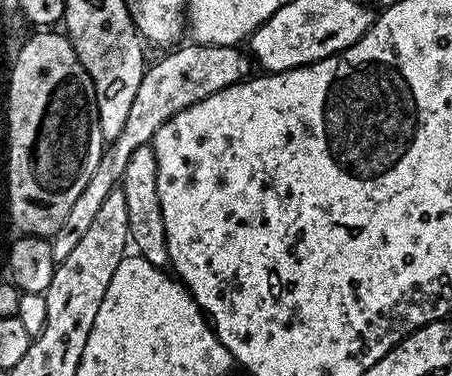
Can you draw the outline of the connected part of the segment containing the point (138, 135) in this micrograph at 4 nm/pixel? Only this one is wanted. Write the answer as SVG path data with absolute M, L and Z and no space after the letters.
M179 45L174 48L179 48L179 50L171 49L166 52L171 52L171 54L164 55L159 62L151 61L147 65L146 75L140 80L140 88L136 88L132 109L128 112L120 136L113 138L105 147L96 172L92 172L92 180L88 180L84 192L80 192L80 196L76 196L64 224L60 224L58 231L50 238L55 263L62 262L64 256L68 256L76 249L76 244L85 236L87 229L92 225L92 219L96 217L98 209L104 204L108 192L114 190L121 183L124 167L128 165L128 156L132 156L132 152L136 148L151 145L159 128L184 108L251 77L252 58L241 45L189 45Z

